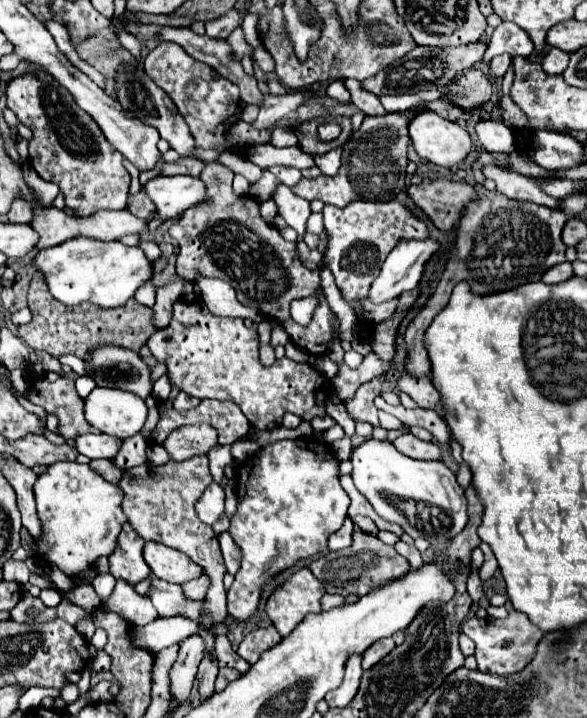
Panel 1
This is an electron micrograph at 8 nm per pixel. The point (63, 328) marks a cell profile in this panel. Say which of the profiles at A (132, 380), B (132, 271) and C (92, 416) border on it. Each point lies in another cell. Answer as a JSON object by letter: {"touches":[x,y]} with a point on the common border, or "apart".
{"A":{"touches":[110,344]},"B":{"touches":[76,304]},"C":"apart"}

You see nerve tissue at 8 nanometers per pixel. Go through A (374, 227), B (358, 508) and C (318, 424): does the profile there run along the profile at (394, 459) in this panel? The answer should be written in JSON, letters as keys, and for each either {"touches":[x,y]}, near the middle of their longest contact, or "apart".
{"A":"apart","B":{"touches":[373,507]},"C":"apart"}

